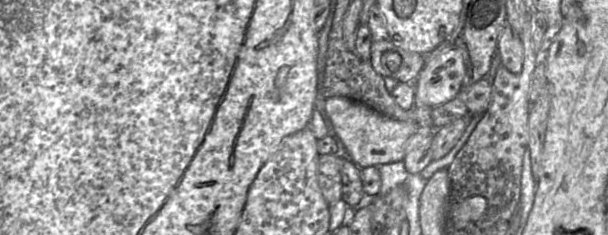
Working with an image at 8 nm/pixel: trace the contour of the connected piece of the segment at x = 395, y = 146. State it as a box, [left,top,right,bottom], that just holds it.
[323,97,417,168]

